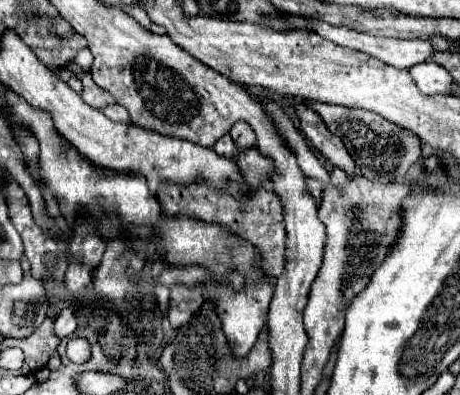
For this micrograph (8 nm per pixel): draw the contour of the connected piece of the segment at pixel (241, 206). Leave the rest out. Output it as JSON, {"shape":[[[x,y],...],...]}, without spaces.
{"shape":[[[164,182],[160,184],[158,200],[164,210],[162,212],[164,216],[188,216],[188,218],[196,218],[202,222],[210,222],[210,224],[220,224],[228,228],[232,234],[248,240],[258,252],[264,252],[260,266],[268,278],[278,278],[284,272],[286,230],[284,230],[284,214],[280,208],[280,198],[274,192],[256,188],[254,194],[246,198],[236,190],[236,186],[230,186],[230,190],[222,194],[202,182],[188,184],[188,186]]]}

